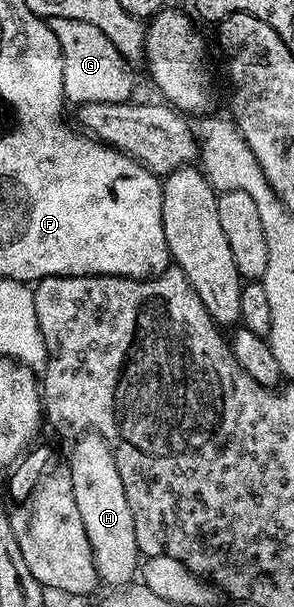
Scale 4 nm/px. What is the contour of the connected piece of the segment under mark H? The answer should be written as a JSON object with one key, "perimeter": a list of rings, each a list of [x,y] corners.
{"perimeter":[[[87,432],[73,439],[70,450],[68,469],[72,480],[72,496],[76,496],[76,510],[80,512],[80,520],[92,544],[92,556],[98,569],[99,579],[110,588],[121,588],[135,581],[140,570],[140,555],[136,544],[136,520],[132,516],[132,507],[128,504],[128,495],[124,493],[124,484],[120,480],[120,468],[116,468],[116,460],[112,448],[102,437]]]}

